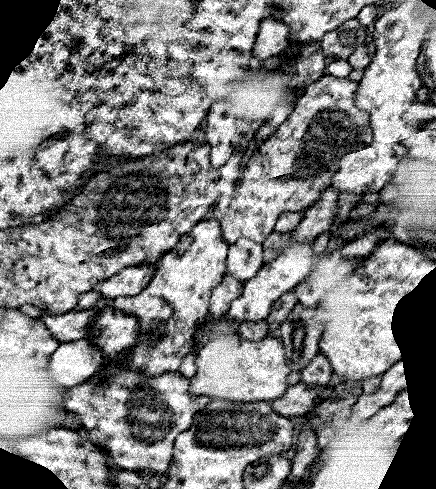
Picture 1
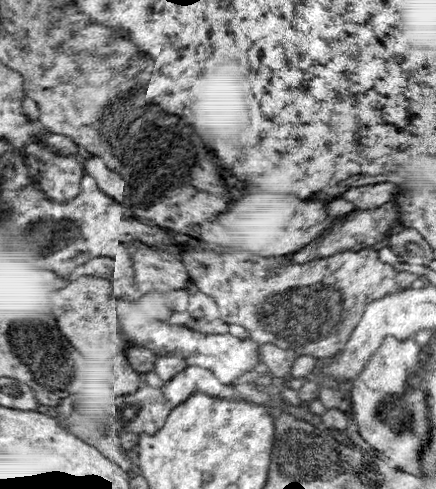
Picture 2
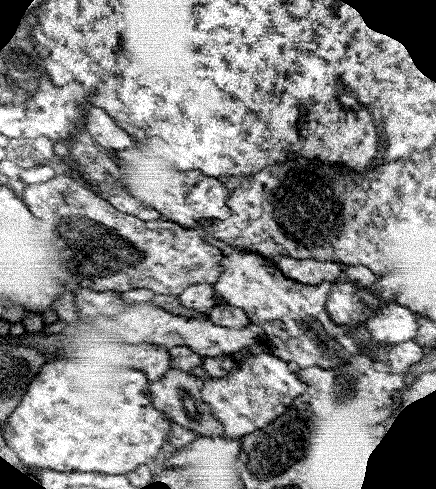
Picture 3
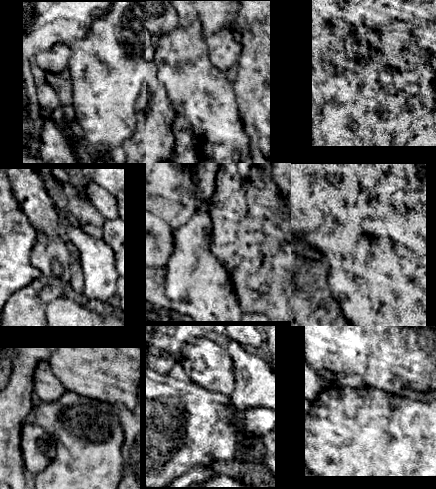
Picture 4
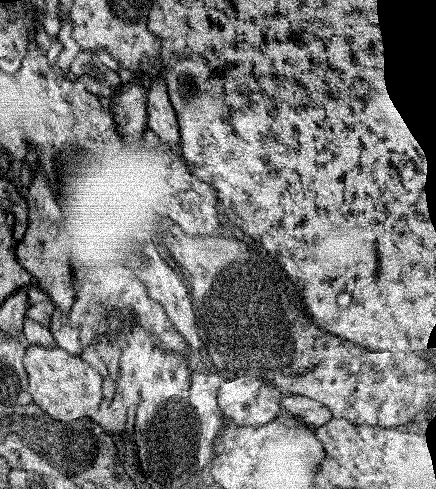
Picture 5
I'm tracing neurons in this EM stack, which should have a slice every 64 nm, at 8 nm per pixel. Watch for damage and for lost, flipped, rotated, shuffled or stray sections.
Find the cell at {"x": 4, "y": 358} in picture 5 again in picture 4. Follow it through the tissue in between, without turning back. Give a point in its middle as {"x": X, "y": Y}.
{"x": 51, "y": 257}

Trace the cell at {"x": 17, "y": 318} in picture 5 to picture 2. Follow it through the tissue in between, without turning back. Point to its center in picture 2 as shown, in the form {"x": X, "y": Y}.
{"x": 179, "y": 387}

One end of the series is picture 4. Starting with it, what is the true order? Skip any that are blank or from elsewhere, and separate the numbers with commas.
4, 1, 3, 2, 5

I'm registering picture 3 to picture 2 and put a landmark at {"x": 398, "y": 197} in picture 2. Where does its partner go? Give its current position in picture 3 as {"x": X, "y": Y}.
{"x": 82, "y": 120}

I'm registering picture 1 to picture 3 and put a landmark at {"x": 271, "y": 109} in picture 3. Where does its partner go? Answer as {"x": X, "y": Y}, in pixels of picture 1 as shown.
{"x": 116, "y": 109}

